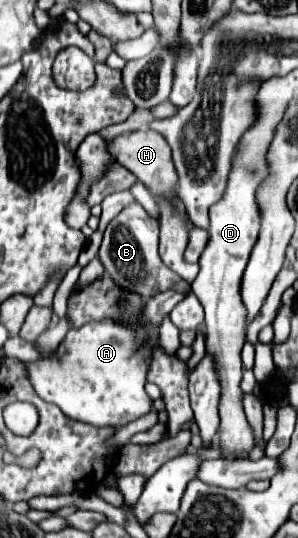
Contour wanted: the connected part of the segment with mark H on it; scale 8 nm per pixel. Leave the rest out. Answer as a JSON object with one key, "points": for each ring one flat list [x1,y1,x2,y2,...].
{"points":[[136,130,136,132,120,134,108,142,108,150,116,158,116,162,122,164,124,168,128,168,140,182,144,182,144,186,148,186,152,194,164,196,164,198,170,198,174,194,178,176,176,176,176,168,172,164,170,146,166,142,166,138,162,138,162,134,158,134,154,130,146,130,146,132]]}

